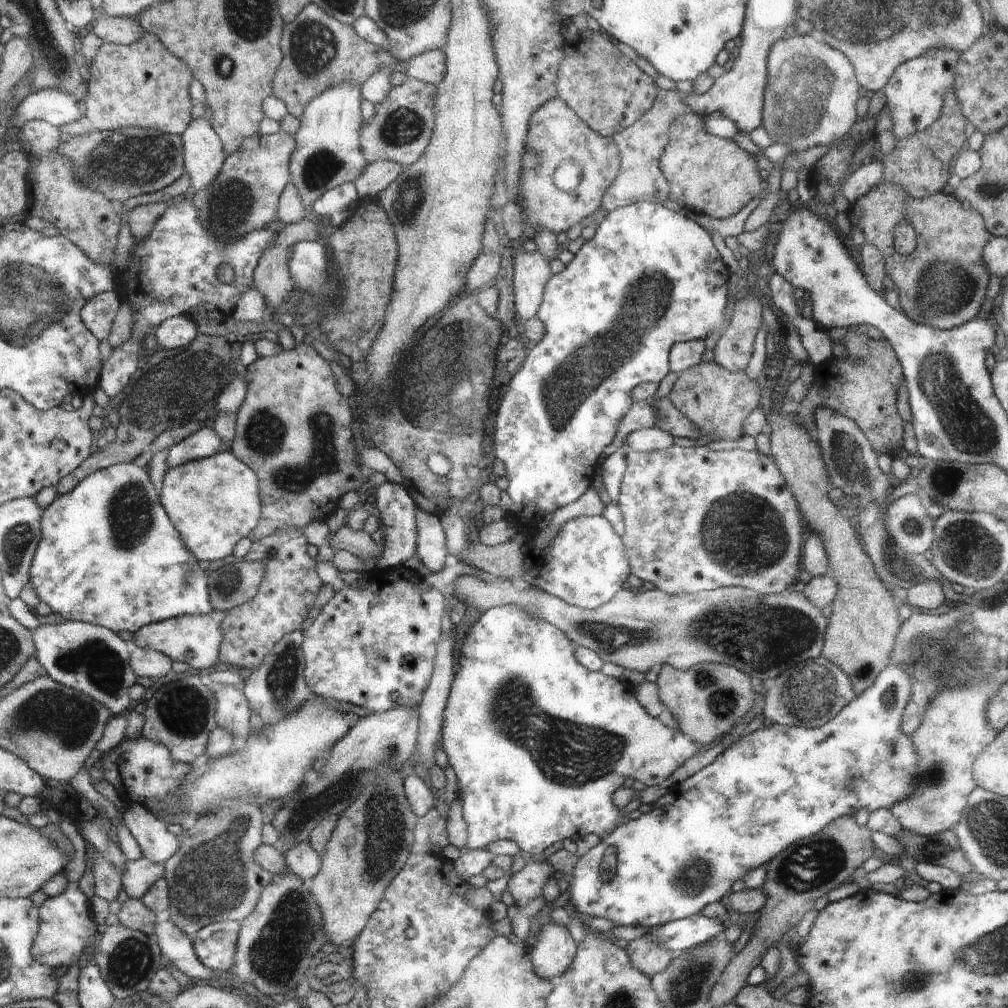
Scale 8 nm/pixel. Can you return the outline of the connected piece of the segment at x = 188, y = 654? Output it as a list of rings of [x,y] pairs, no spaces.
[[[218,611],[210,616],[182,615],[144,627],[140,632],[130,635],[129,639],[131,643],[136,643],[142,648],[163,652],[172,660],[187,662],[192,672],[209,672],[213,666],[221,666],[220,652],[226,638],[222,622],[226,615],[227,613],[220,614]]]

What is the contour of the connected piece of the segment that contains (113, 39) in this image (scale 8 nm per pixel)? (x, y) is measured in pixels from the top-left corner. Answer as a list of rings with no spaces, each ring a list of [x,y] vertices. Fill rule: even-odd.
[[[102,12],[98,13],[94,22],[93,32],[106,43],[119,45],[136,44],[142,40],[147,30],[140,20],[134,18],[120,18]]]

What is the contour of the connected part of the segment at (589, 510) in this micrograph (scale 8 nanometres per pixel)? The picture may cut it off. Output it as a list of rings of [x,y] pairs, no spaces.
[[[591,484],[590,488],[576,502],[556,509],[548,528],[558,530],[558,522],[568,522],[570,518],[576,518],[576,516],[602,515],[604,509],[605,506],[600,499],[600,494],[598,494],[598,488]]]

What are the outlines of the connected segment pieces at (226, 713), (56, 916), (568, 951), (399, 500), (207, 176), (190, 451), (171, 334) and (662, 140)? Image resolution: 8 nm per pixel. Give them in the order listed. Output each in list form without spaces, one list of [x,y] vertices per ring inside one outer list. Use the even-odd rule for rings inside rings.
[[[228,684],[223,686],[223,688],[220,688],[220,690],[216,690],[215,694],[216,700],[218,700],[217,716],[219,719],[219,727],[234,732],[234,736],[236,736],[236,740],[238,741],[235,746],[238,748],[244,743],[247,743],[248,736],[253,733],[249,726],[250,715],[252,712],[248,704],[248,697],[243,690],[236,688],[234,685]]]
[[[69,882],[62,894],[48,897],[41,906],[42,927],[34,948],[34,956],[39,965],[54,968],[73,966],[80,962],[86,947],[96,948],[99,943],[98,923],[89,914],[91,898],[79,890],[76,882]]]
[[[555,923],[541,927],[539,932],[536,946],[529,949],[532,964],[536,972],[555,987],[560,976],[570,970],[578,945],[566,928]]]
[[[386,480],[377,487],[376,505],[380,512],[380,524],[384,533],[382,556],[376,569],[396,568],[403,565],[416,552],[416,506],[411,495],[402,485]]]
[[[205,117],[194,120],[183,137],[186,171],[193,188],[202,192],[204,188],[210,188],[224,170],[228,158],[224,142],[211,120]]]
[[[215,429],[196,430],[186,440],[177,444],[168,454],[167,470],[184,467],[188,463],[212,458],[216,454],[230,451],[230,446],[222,442]]]
[[[187,316],[172,317],[166,320],[157,331],[159,345],[170,350],[190,346],[200,334],[194,318]]]
[[[676,88],[660,89],[651,110],[644,112],[644,115],[640,116],[640,120],[636,120],[631,127],[613,136],[619,147],[622,163],[615,182],[608,188],[608,192],[604,196],[602,210],[605,213],[620,210],[628,204],[636,204],[640,201],[663,203],[664,200],[671,200],[671,183],[663,175],[659,164],[662,161],[663,152],[670,142],[670,124],[678,116],[684,116],[686,112],[690,112],[690,108],[683,103],[683,99],[684,94]]]

